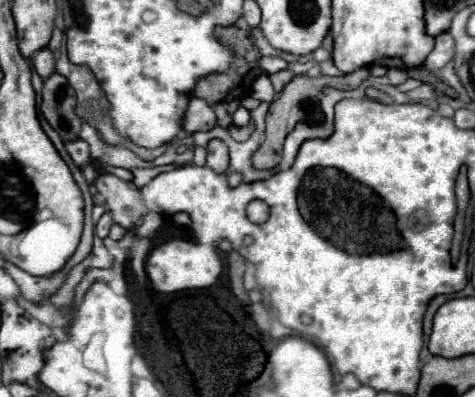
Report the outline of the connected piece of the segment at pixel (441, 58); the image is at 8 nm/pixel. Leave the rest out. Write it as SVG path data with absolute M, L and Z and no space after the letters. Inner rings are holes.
M445 31L443 35L437 35L435 37L435 49L429 53L429 57L427 57L427 61L425 61L425 67L429 69L429 71L439 71L439 69L443 69L451 59L453 59L453 55L455 55L455 47L453 47L455 43L453 43L453 39L451 39L451 35Z

